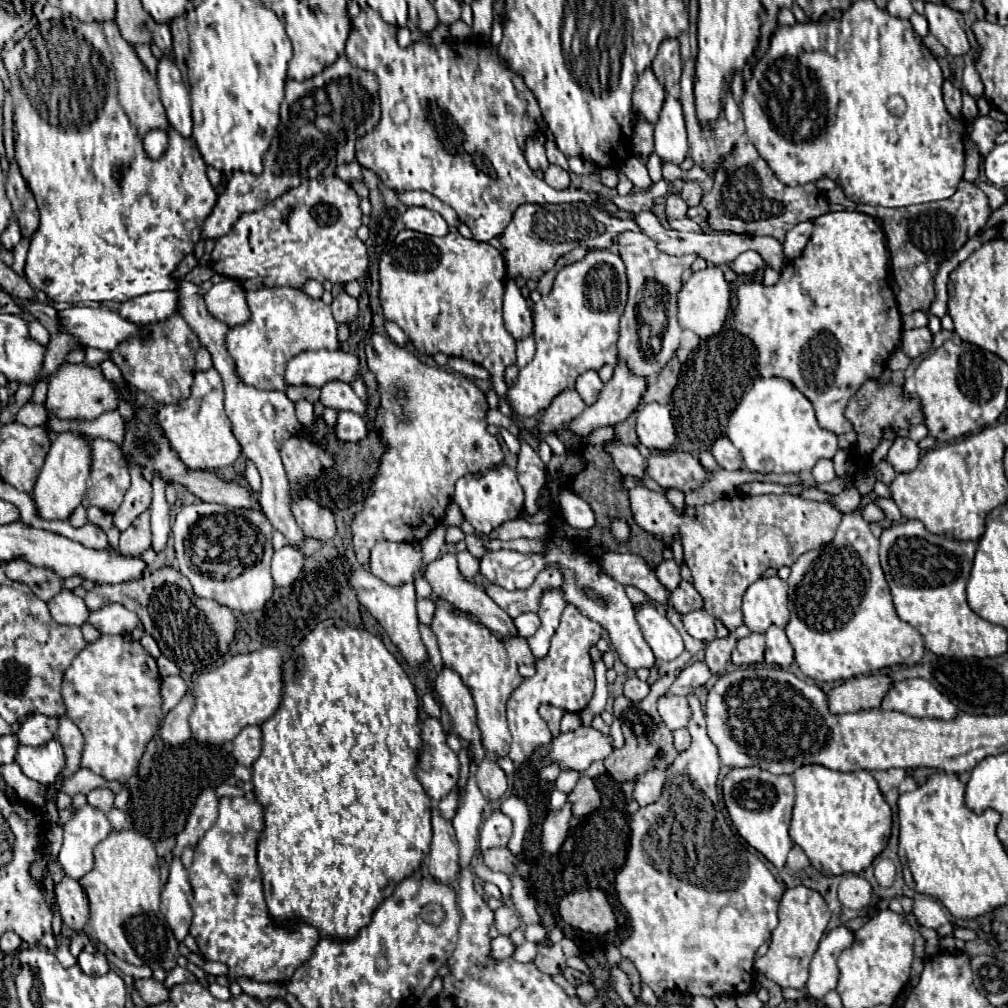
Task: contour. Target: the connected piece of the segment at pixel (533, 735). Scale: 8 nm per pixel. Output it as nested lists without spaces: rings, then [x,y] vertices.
[[[566,605],[560,617],[560,625],[552,635],[548,655],[542,661],[536,661],[536,675],[524,679],[522,685],[514,689],[508,701],[508,725],[512,733],[512,745],[508,757],[514,763],[526,761],[534,749],[552,741],[547,724],[541,724],[538,705],[550,703],[556,707],[564,707],[564,711],[572,713],[580,713],[588,707],[594,693],[594,667],[592,667],[590,647],[598,643],[600,633],[602,627],[596,621],[580,615],[580,611],[574,605]]]

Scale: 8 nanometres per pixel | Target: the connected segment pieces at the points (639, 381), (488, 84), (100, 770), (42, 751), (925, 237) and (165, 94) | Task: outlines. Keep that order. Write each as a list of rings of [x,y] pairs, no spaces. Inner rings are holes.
[[[618,361],[616,367],[614,367],[614,375],[612,375],[612,379],[610,379],[608,383],[604,383],[604,389],[602,389],[598,401],[596,401],[594,405],[586,407],[584,413],[578,415],[574,421],[570,421],[570,425],[568,425],[570,431],[572,431],[574,435],[584,437],[584,435],[588,435],[588,433],[594,431],[594,429],[600,429],[600,427],[614,427],[614,425],[618,425],[620,421],[626,421],[626,419],[638,409],[646,387],[648,387],[646,377],[634,375],[634,373],[628,369],[626,361]]]
[[[362,9],[352,19],[352,31],[346,41],[346,57],[352,65],[374,71],[380,83],[380,101],[382,101],[382,121],[380,125],[360,137],[356,141],[356,161],[374,171],[380,181],[402,193],[412,189],[422,189],[436,195],[440,201],[448,203],[464,221],[472,237],[476,241],[490,241],[492,237],[502,235],[506,225],[510,223],[514,211],[522,203],[586,203],[596,205],[600,211],[610,217],[632,217],[634,213],[620,209],[612,199],[604,199],[600,195],[590,195],[580,189],[552,189],[544,179],[538,179],[534,171],[528,167],[522,147],[528,135],[538,133],[534,121],[530,121],[526,113],[526,103],[518,99],[516,89],[512,85],[512,75],[508,69],[494,59],[494,48],[486,44],[443,42],[438,46],[428,45],[424,41],[416,41],[408,47],[400,47],[396,41],[398,25],[388,25],[380,13],[374,9]],[[398,103],[408,107],[408,119],[404,123],[394,123],[394,109]]]
[[[100,635],[96,641],[88,643],[72,661],[64,673],[62,697],[66,705],[66,717],[70,717],[82,731],[86,743],[82,751],[80,767],[92,769],[96,775],[108,781],[126,783],[134,773],[146,745],[150,743],[158,721],[160,721],[160,673],[156,659],[140,645],[136,639],[126,639],[124,635]]]
[[[52,739],[40,747],[18,747],[16,763],[20,765],[22,773],[38,783],[54,783],[58,775],[64,771],[66,757],[62,745]]]
[[[960,181],[956,193],[950,199],[910,205],[910,207],[900,207],[900,209],[860,205],[860,211],[880,221],[886,233],[894,279],[900,285],[900,293],[896,295],[896,301],[898,301],[898,309],[902,315],[918,311],[918,309],[926,311],[930,309],[934,301],[934,285],[932,283],[926,287],[916,285],[916,281],[912,279],[912,269],[918,263],[926,263],[930,273],[934,275],[944,259],[950,259],[970,239],[970,235],[978,233],[986,225],[988,215],[992,213],[988,207],[986,193],[968,181]]]
[[[162,57],[158,63],[156,81],[160,87],[160,99],[164,103],[170,125],[182,135],[190,137],[192,117],[190,117],[190,93],[188,87],[170,57]]]

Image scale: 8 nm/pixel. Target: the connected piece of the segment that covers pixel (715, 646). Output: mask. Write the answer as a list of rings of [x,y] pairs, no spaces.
[[[746,625],[736,627],[734,631],[730,631],[726,637],[716,637],[714,641],[710,641],[706,645],[706,665],[710,667],[712,673],[724,673],[726,663],[730,661],[732,649],[736,647],[736,643],[746,637],[750,633],[750,629]]]

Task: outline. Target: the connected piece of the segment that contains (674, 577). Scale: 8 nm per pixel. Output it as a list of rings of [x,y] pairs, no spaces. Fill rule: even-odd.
[[[662,561],[658,567],[656,567],[656,577],[658,581],[668,589],[676,589],[676,585],[680,585],[680,567],[674,563],[674,561]]]

